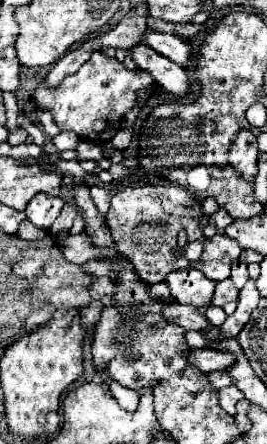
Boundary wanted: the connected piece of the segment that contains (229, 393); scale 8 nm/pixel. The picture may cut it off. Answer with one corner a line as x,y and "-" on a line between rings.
235,385
219,389
219,405
223,411
227,411
229,415
235,415
235,403
239,399
243,399
243,393
239,393
239,389
235,389

